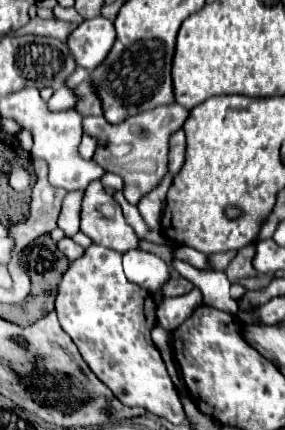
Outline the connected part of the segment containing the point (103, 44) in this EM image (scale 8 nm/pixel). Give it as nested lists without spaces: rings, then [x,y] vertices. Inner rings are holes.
[[[96,16],[92,20],[84,20],[68,36],[68,48],[78,66],[92,70],[110,52],[114,38],[116,38],[114,24],[102,16]]]

